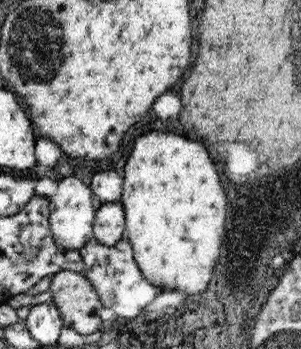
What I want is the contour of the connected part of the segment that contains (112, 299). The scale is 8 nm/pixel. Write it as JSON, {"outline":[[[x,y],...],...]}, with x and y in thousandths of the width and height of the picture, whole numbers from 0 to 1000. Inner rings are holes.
{"outline":[[[319,682],[292,691],[262,719],[279,768],[269,782],[306,811],[306,822],[352,883],[372,883],[385,905],[435,914],[498,871],[542,831],[478,794],[442,736],[439,696],[415,682],[379,705],[332,699]]]}

